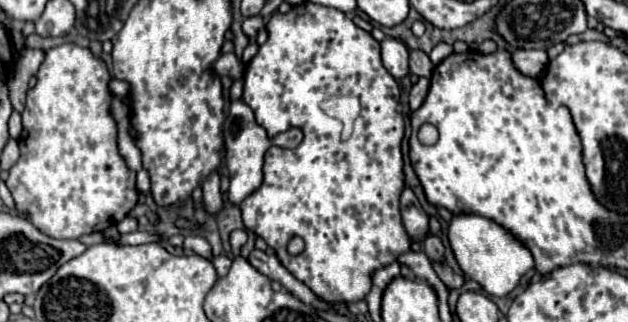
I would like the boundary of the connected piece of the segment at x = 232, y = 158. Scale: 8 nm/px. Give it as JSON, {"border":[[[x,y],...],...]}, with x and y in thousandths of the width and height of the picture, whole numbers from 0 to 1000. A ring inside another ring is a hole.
{"border":[[[385,311],[366,317],[360,379],[357,379],[357,460],[360,460],[360,516],[366,534],[363,621],[379,640],[385,627],[385,615],[398,609],[417,571],[420,472],[430,460],[430,435],[424,422],[424,404],[408,385],[404,348]]]}

